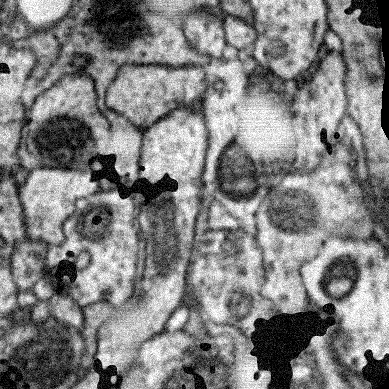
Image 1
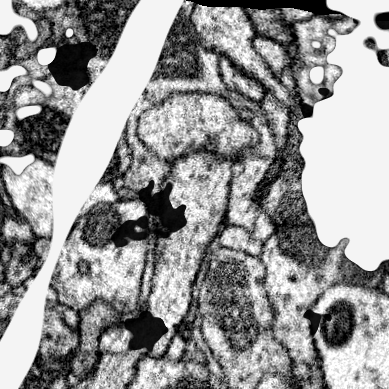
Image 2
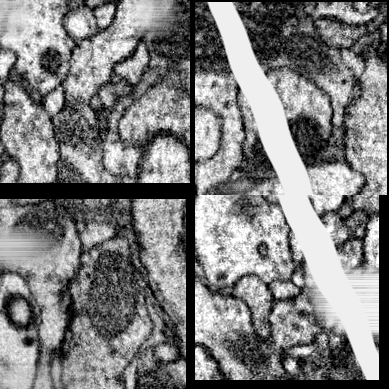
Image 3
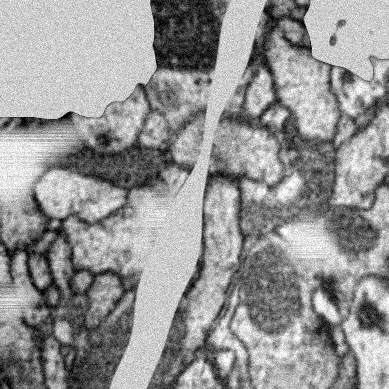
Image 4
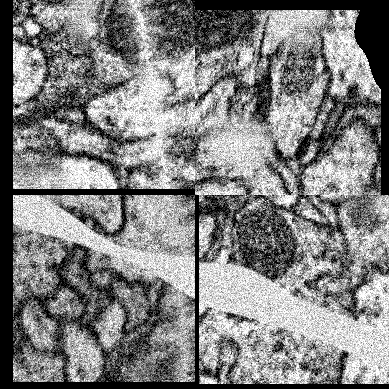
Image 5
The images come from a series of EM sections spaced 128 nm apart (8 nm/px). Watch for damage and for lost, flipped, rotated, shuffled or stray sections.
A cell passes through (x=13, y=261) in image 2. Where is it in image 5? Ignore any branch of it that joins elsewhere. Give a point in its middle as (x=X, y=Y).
(x=65, y=304)

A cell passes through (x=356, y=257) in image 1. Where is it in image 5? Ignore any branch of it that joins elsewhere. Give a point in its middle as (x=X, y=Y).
(x=372, y=373)

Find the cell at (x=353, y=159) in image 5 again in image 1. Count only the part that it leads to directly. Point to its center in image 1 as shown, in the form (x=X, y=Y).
(x=320, y=105)

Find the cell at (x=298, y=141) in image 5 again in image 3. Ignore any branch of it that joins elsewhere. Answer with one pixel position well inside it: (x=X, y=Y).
(x=92, y=61)

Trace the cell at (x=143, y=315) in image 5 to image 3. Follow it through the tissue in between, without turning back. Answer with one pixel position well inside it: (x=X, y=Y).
(x=250, y=290)

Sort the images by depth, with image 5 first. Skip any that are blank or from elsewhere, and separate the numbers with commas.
5, 4, 3, 2, 1

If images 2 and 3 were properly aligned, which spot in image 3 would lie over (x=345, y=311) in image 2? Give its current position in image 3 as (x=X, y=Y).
(x=8, y=293)

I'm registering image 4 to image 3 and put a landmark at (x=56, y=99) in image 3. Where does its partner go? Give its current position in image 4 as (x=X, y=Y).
(x=338, y=115)

